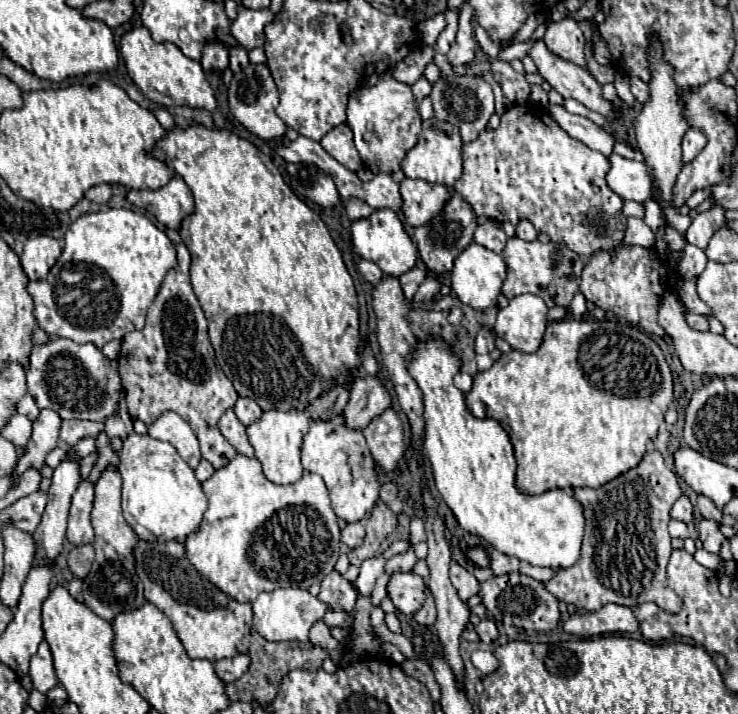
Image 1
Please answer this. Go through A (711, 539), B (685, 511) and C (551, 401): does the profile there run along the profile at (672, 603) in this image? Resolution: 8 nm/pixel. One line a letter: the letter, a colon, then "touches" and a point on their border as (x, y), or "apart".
A: apart
B: touches (673, 505)
C: touches (615, 477)

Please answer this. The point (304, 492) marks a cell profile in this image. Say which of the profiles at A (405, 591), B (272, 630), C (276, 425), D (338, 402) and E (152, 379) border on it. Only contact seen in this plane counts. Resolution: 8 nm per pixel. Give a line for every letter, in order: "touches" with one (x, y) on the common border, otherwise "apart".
A: apart
B: touches (264, 591)
C: touches (271, 480)
D: apart
E: touches (226, 462)

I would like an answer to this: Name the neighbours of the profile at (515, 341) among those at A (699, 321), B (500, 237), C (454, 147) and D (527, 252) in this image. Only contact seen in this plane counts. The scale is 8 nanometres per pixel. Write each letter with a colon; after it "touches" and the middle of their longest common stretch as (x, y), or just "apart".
A: apart
B: apart
C: apart
D: touches (533, 294)

